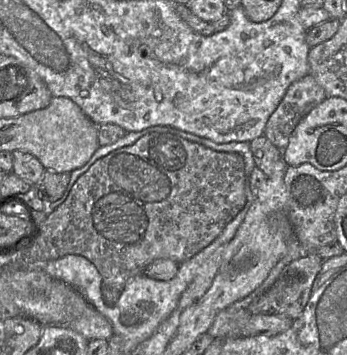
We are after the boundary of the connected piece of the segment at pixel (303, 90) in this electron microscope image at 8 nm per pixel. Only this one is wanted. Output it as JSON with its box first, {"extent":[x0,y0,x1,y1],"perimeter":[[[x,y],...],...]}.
{"extent":[264,74,325,150],"perimeter":[[[311,74],[293,82],[269,117],[264,135],[278,149],[285,150],[299,122],[325,99],[324,89]]]}

